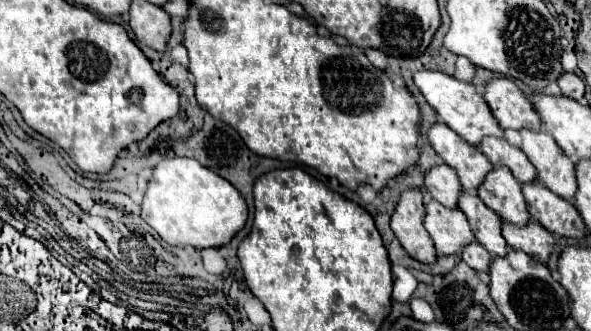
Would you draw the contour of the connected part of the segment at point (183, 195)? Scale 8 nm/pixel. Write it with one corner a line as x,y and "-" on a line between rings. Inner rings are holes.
170,158
162,160
152,172
142,200
142,220
152,226
166,244
202,250
228,244
230,238
244,228
248,208
228,180
198,164
198,160

